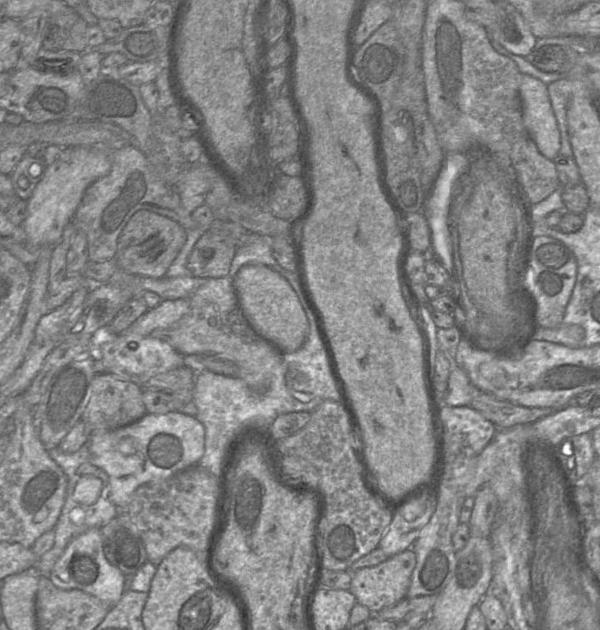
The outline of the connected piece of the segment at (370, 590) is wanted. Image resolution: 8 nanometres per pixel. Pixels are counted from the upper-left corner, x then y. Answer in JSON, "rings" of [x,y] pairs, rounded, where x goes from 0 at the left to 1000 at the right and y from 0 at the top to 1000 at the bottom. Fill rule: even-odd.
{"rings":[[[682,870],[662,881],[648,884],[643,890],[618,900],[607,900],[587,911],[583,938],[602,960],[613,965],[618,973],[650,963],[673,949],[683,930],[685,914],[693,898],[693,881]]]}

